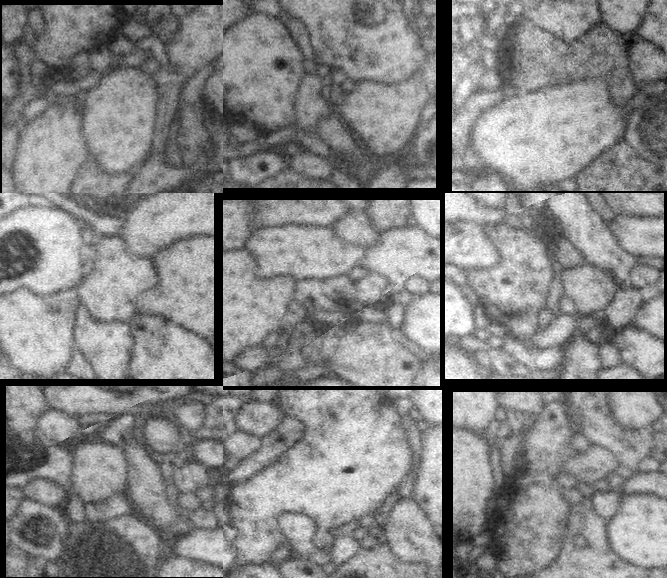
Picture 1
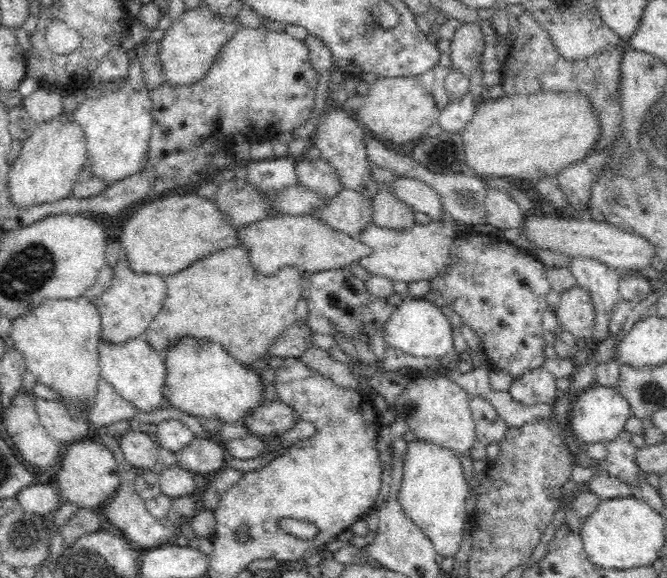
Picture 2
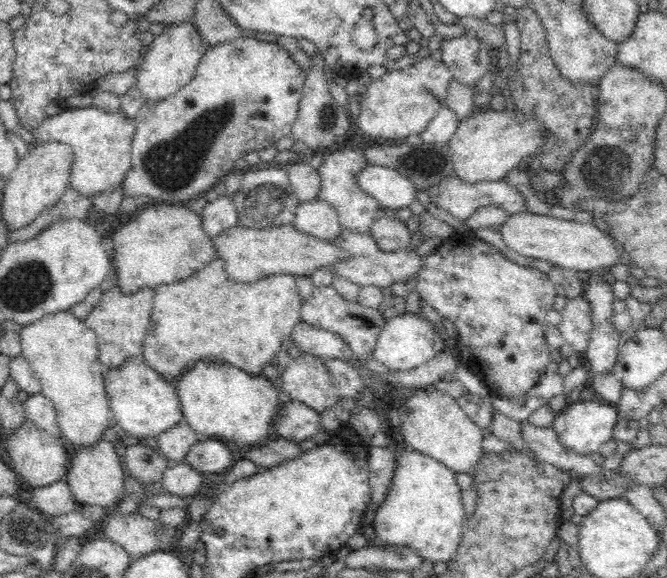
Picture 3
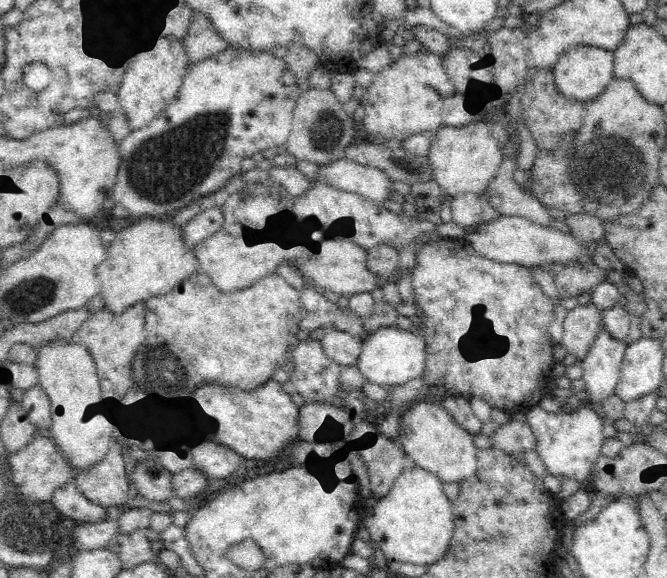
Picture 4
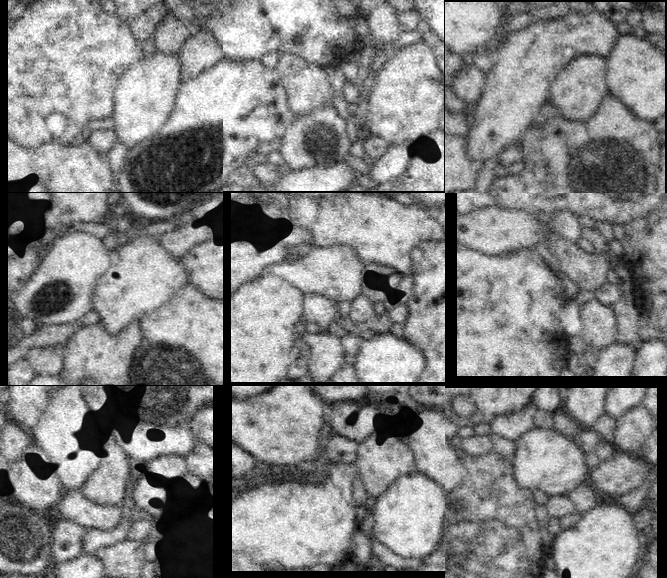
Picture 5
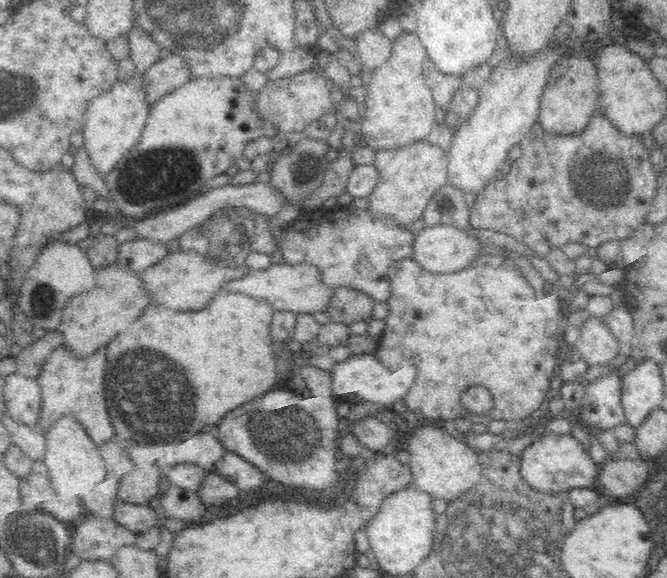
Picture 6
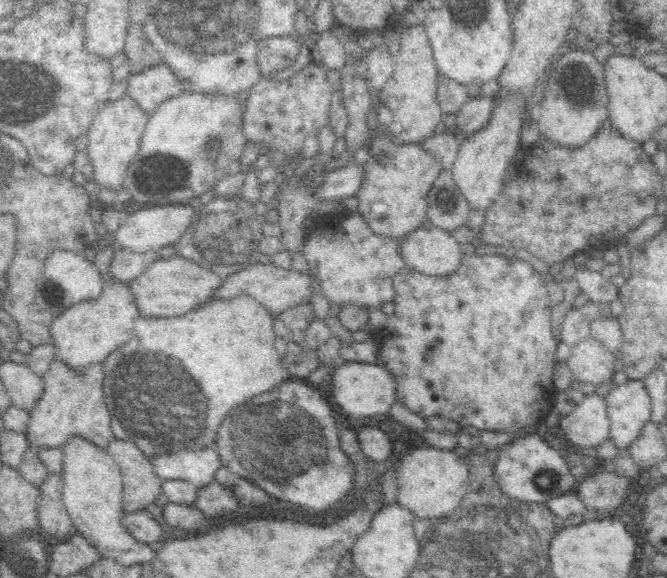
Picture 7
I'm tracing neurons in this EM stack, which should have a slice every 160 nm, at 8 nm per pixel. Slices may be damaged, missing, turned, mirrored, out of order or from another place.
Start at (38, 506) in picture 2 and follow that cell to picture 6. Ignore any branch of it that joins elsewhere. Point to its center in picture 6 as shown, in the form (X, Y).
(134, 518)

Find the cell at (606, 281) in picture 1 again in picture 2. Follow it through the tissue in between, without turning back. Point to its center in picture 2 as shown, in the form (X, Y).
(576, 313)

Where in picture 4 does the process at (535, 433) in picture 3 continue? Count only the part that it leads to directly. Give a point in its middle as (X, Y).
(515, 437)

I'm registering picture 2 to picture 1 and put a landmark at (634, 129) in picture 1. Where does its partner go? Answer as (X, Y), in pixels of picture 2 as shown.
(639, 126)

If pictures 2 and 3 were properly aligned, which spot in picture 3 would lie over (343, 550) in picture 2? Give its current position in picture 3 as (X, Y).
(343, 550)

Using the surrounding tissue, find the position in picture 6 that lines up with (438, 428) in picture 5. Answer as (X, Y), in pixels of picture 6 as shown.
(438, 432)

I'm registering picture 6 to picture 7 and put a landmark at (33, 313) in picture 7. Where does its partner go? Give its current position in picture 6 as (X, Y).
(24, 317)

